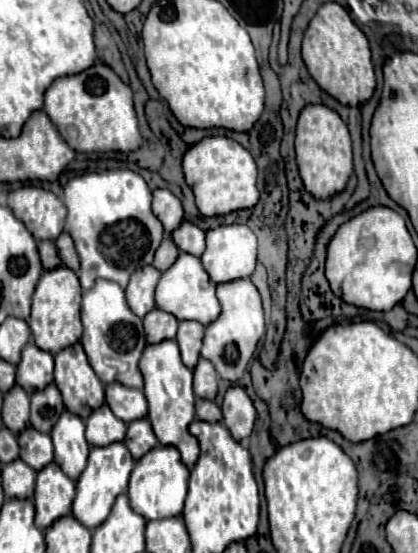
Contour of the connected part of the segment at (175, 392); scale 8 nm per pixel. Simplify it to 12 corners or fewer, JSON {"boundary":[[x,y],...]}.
{"boundary":[[175,340],[145,348],[149,422],[191,470],[199,442],[193,372]]}

